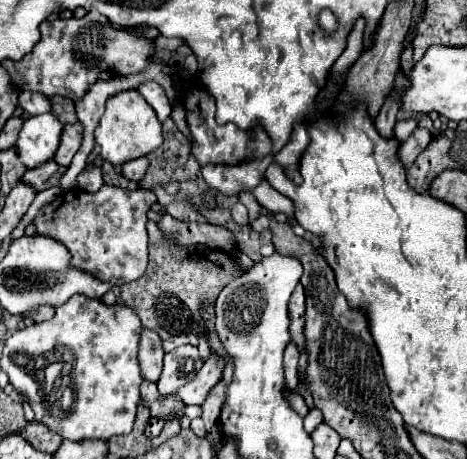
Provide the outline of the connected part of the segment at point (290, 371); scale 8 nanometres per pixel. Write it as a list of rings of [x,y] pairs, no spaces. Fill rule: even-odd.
[[[289,342],[285,348],[285,358],[283,358],[285,382],[287,382],[289,390],[293,390],[297,386],[297,360],[299,360],[299,350],[293,342]]]

